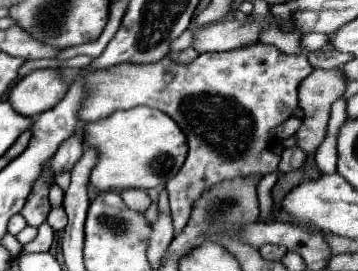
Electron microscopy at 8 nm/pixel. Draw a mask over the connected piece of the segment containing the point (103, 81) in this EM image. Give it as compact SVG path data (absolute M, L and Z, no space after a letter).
M256 43L246 49L234 49L226 53L202 53L194 63L180 65L170 57L164 57L160 63L150 65L132 65L122 63L106 71L96 71L88 75L88 97L80 111L80 121L98 121L104 115L110 115L118 109L130 109L136 105L148 105L170 115L188 139L188 157L182 169L166 183L170 193L170 209L174 219L174 231L180 233L188 223L194 201L214 185L236 179L236 177L264 177L274 173L280 163L280 155L274 153L272 131L294 115L298 109L298 85L312 73L312 65L304 55L286 55L274 45Z

